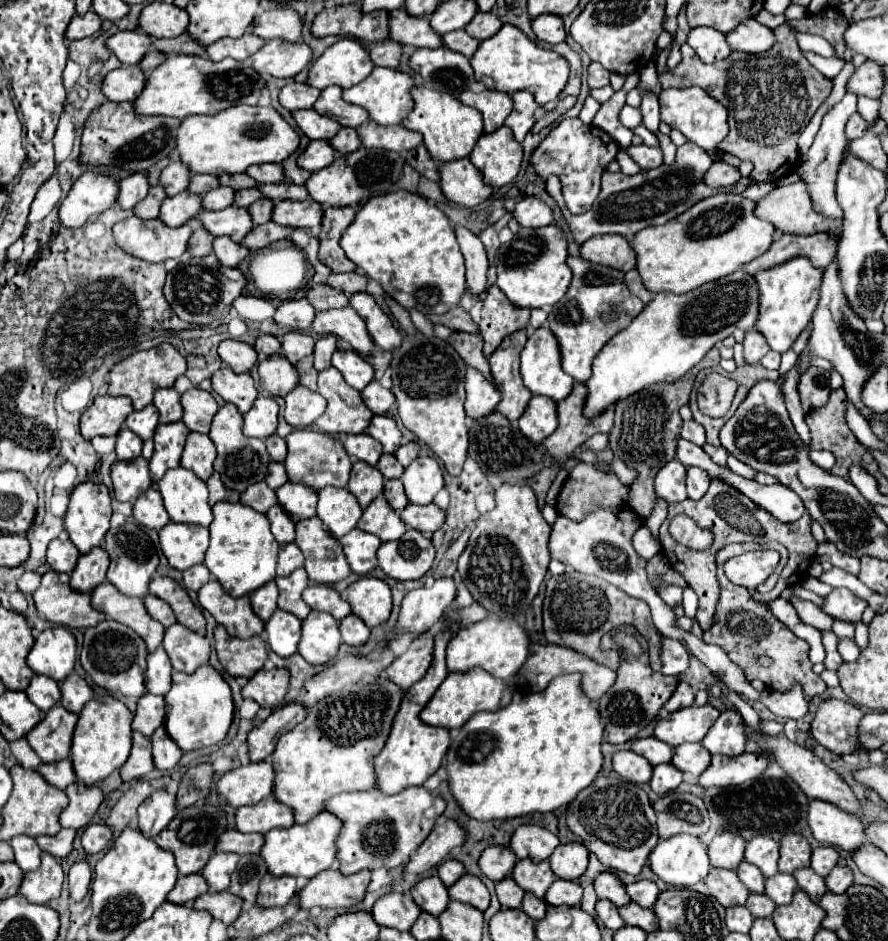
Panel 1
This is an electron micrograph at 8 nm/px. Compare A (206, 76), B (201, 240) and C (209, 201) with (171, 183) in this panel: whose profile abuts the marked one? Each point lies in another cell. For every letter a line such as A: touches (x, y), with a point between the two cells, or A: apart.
A: apart
B: apart
C: apart

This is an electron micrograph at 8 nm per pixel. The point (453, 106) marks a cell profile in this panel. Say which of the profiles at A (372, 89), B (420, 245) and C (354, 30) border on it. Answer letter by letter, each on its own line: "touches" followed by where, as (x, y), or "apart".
A: touches (413, 105)
B: apart
C: apart

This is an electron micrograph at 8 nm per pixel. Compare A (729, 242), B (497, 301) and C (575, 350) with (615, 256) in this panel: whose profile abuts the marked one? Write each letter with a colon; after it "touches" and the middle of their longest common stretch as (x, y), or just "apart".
A: touches (634, 252)
B: apart
C: touches (603, 264)

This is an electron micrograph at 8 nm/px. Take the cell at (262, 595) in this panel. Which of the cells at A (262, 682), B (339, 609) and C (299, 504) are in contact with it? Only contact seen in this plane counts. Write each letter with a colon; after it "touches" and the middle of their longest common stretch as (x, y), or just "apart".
A: apart
B: apart
C: apart

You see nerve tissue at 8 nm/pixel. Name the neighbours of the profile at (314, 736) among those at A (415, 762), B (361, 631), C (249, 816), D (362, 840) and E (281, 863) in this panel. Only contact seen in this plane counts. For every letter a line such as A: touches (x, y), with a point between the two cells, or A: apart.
A: touches (386, 739)
B: apart
C: touches (286, 805)
D: touches (347, 792)
E: touches (310, 819)

